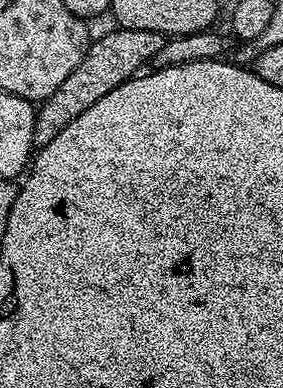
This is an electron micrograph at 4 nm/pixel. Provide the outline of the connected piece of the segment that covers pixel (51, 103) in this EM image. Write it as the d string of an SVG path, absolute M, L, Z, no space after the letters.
M115 27L114 32L106 32L102 37L91 39L90 47L86 49L86 56L56 86L56 90L46 100L37 105L34 113L34 143L41 146L52 142L60 130L65 130L88 106L93 106L95 102L100 102L104 94L116 90L126 80L133 80L139 70L145 69L151 63L160 48L164 46L167 37L161 36L159 32L152 30L128 30L127 28Z

